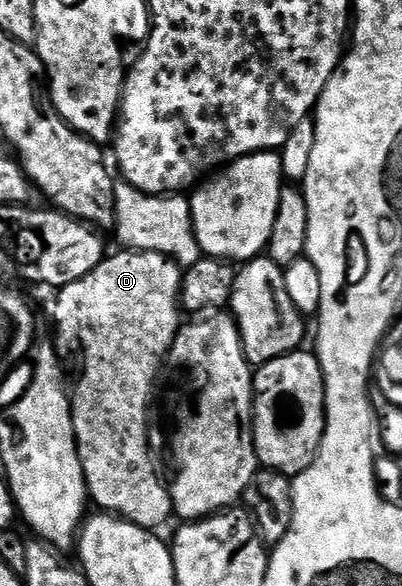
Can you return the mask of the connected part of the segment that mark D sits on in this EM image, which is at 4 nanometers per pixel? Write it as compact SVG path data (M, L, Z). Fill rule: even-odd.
M119 252L115 257L114 254L107 256L96 268L88 271L84 279L76 279L76 283L68 283L57 290L54 321L60 332L67 333L86 348L78 386L72 389L70 413L74 416L74 438L78 444L80 463L84 467L89 500L93 504L95 501L99 510L113 513L145 529L158 531L172 517L174 504L169 489L162 482L162 474L152 452L148 425L146 429L146 412L150 409L150 396L156 393L156 382L163 372L162 361L164 365L180 328L178 313L184 269L164 254Z

